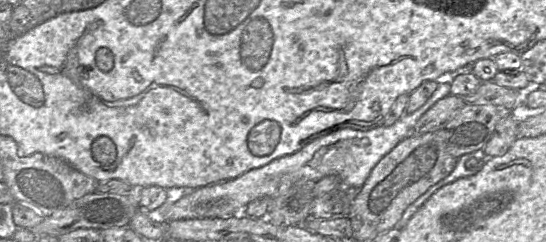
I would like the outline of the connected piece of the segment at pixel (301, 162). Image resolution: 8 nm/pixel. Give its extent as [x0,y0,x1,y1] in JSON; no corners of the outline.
[148,78,451,224]

